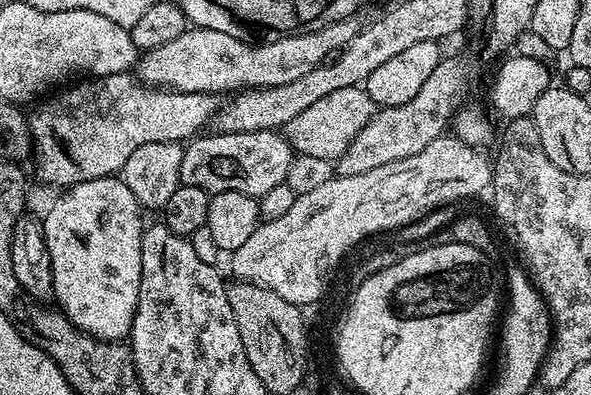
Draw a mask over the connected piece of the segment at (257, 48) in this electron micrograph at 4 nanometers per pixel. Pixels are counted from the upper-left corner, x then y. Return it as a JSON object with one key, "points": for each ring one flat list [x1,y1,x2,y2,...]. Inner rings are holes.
{"points":[[356,18,342,19,305,34,278,36,263,45,249,45,248,40,233,34,220,33,208,27,188,27,185,33,167,45,144,52,135,67,140,82,179,92,205,92,222,95,245,88,271,88,297,81,302,74,326,62,359,34]]}

